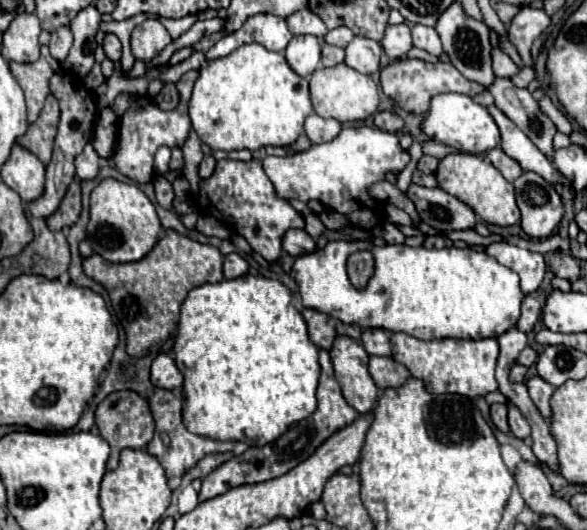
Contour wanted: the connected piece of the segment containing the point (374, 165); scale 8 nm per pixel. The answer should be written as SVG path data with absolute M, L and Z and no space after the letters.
M349 127L343 129L333 141L311 145L303 153L285 157L265 157L263 169L275 187L275 193L283 199L299 199L303 203L317 199L327 209L341 213L359 227L373 227L381 223L383 203L369 195L375 183L385 181L387 173L399 175L411 161L409 151L401 149L395 133L381 131L377 127Z

